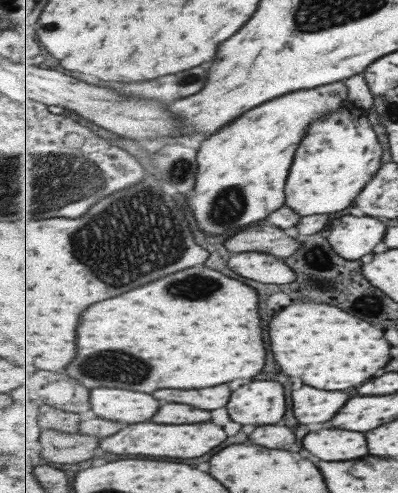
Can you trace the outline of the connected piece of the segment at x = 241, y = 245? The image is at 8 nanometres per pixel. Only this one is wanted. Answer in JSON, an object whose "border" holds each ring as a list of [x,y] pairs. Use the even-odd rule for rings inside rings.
{"border":[[[260,223],[253,226],[251,230],[243,230],[243,232],[239,232],[237,236],[229,238],[227,248],[229,248],[231,252],[267,252],[267,254],[273,254],[275,256],[279,254],[279,257],[282,259],[289,258],[301,248],[301,242],[295,240],[293,236],[289,236],[289,234],[293,234],[293,232],[285,232],[283,228],[271,224]]]}

